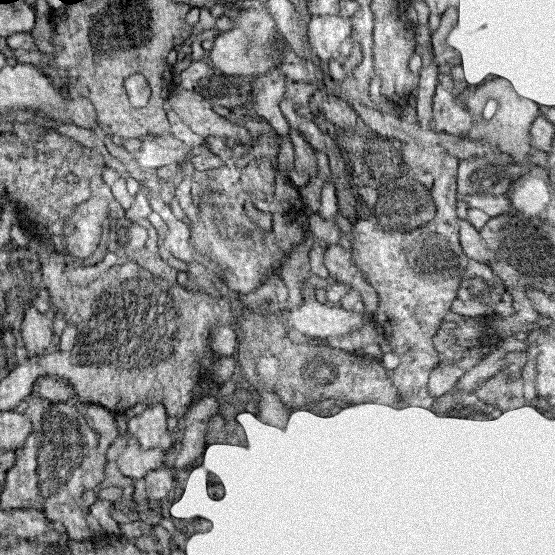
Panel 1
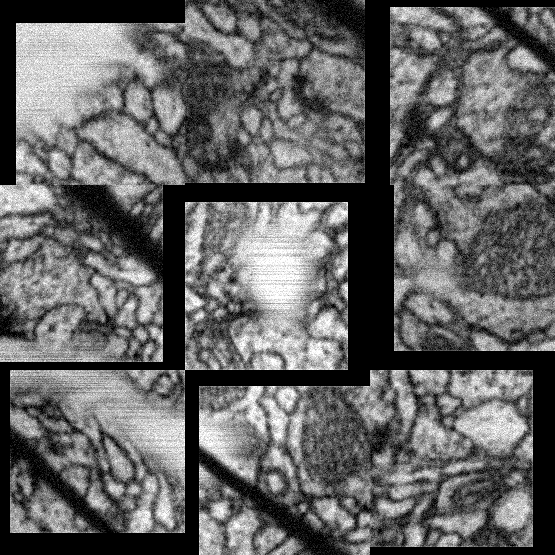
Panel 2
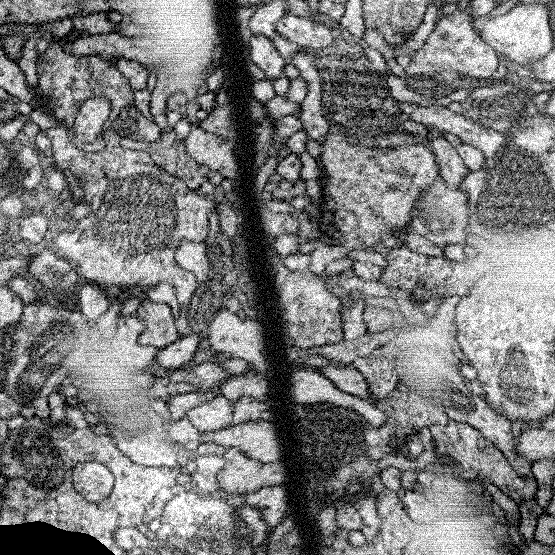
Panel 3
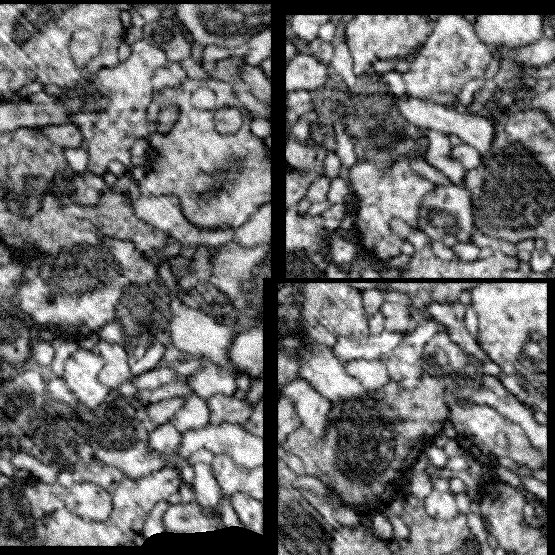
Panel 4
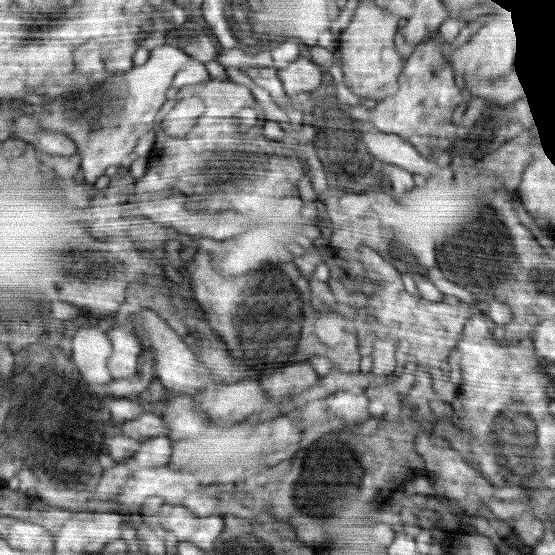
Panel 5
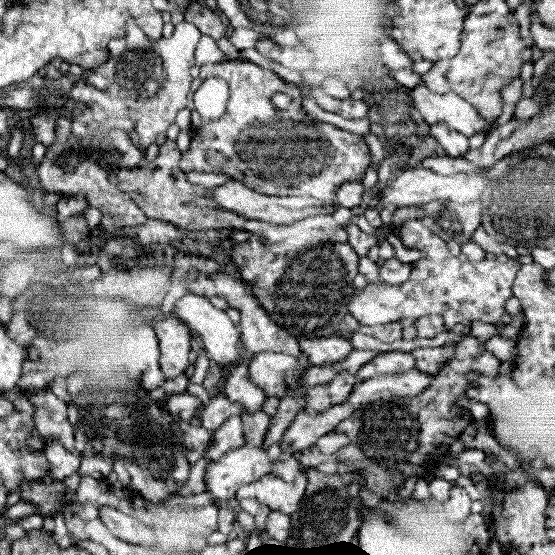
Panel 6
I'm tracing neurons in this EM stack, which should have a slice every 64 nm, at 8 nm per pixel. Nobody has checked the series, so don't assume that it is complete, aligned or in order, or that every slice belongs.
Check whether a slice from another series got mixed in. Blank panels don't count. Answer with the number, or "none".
none

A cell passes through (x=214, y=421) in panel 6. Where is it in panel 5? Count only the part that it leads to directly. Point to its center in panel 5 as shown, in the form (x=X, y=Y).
(x=146, y=427)

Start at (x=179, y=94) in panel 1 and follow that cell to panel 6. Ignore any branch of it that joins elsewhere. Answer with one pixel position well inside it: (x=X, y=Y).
(x=208, y=52)

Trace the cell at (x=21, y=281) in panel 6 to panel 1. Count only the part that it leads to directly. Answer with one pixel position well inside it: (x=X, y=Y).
(x=36, y=330)

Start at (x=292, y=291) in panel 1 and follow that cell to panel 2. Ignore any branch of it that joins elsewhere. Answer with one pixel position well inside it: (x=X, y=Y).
(x=533, y=130)

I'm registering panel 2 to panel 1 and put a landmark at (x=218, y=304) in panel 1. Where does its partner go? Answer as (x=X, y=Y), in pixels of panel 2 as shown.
(x=444, y=57)

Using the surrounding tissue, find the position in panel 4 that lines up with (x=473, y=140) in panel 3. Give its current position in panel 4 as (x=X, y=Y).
(x=472, y=137)

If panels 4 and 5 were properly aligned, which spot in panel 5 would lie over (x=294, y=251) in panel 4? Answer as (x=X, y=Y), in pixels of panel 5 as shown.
(x=270, y=267)

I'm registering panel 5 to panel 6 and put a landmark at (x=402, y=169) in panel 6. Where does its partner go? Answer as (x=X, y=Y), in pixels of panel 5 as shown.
(x=343, y=192)

